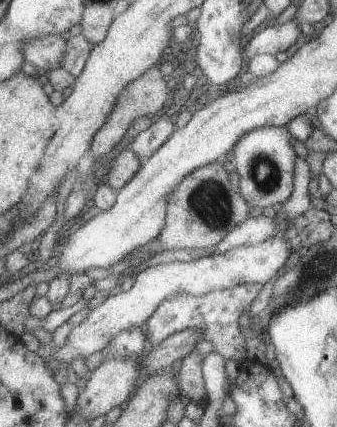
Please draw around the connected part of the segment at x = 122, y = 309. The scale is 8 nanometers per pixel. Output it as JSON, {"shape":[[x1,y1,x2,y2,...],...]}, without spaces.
{"shape":[[275,233,268,239,259,238,254,245,237,246,209,257,196,258,189,263,165,263,156,267,141,268,135,283,129,291,117,290,109,295,99,307,95,307,87,318,77,327,73,326,67,339,61,347,50,345,51,355,45,358,47,367,53,371,53,375,60,369,70,368,75,357,88,358,90,355,101,351,109,343,111,335,115,337,123,329,131,327,144,327,149,317,155,313,155,309,177,293,187,295,206,295,217,289,230,289,241,284,261,283,265,285,270,279,284,267,291,253,289,241,281,233]]}

